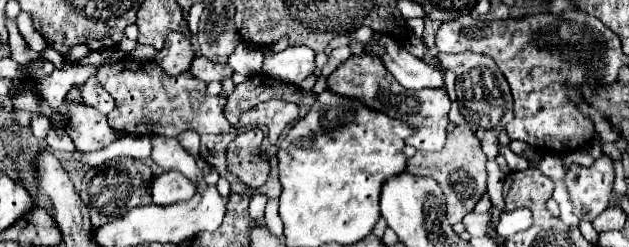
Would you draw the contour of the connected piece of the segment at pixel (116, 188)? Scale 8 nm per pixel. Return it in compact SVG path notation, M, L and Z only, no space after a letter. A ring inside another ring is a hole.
M117 158L101 166L89 168L83 176L79 194L85 206L89 208L91 224L101 226L109 222L109 218L121 218L133 206L149 204L149 186L151 186L149 180L151 178L153 178L153 170L147 164L137 162L133 158Z

